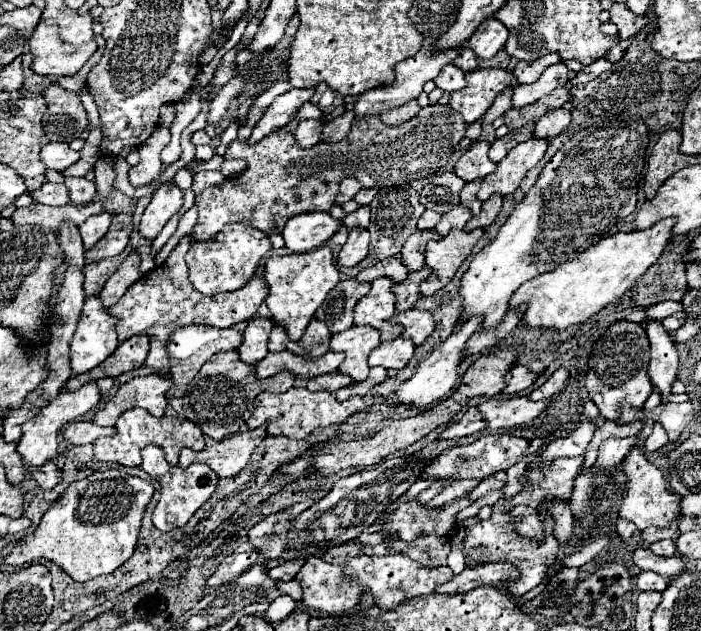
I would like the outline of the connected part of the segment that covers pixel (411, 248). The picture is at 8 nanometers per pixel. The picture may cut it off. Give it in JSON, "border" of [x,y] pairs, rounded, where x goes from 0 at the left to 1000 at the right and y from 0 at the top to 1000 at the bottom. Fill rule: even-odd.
{"border":[[[621,363],[609,366],[592,366],[572,395],[572,417],[581,423],[581,429],[595,429],[606,423],[606,388],[615,379],[629,379],[629,372]]]}

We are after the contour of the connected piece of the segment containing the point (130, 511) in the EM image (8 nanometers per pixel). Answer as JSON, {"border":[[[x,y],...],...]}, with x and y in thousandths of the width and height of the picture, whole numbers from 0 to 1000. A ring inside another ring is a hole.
{"border":[[[136,746],[96,772],[96,778],[58,819],[56,835],[19,867],[7,892],[33,899],[61,883],[84,895],[113,924],[161,908],[190,880],[204,810],[218,781],[221,775],[215,765],[187,756],[178,746]]]}

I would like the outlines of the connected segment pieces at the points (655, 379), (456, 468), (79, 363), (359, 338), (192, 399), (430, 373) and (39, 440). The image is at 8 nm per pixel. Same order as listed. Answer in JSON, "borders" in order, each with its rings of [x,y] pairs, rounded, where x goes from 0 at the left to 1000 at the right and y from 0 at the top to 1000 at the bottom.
{"borders":[[[[926,509],[920,521],[929,540],[929,575],[923,591],[929,597],[929,607],[940,613],[943,629],[949,632],[957,623],[957,607],[966,601],[966,553],[943,509]]],[[[695,689],[683,693],[675,702],[666,705],[649,705],[635,715],[629,715],[606,743],[601,759],[680,759],[686,762],[689,756],[709,750],[715,743],[726,743],[729,737],[738,734],[738,727],[752,715],[755,702],[746,693],[732,693],[732,689]]],[[[138,471],[121,477],[110,521],[101,537],[98,578],[104,594],[116,594],[144,578],[170,547],[164,528],[167,506],[153,496]]],[[[521,515],[521,518],[501,518],[495,525],[478,528],[472,534],[472,556],[489,556],[492,572],[484,578],[484,591],[504,597],[506,607],[521,604],[526,594],[524,566],[526,559],[541,547],[541,528],[538,521]]],[[[318,556],[304,563],[275,601],[275,610],[267,610],[267,623],[261,629],[261,651],[270,667],[275,667],[295,693],[315,699],[324,696],[350,674],[350,667],[361,658],[361,635],[369,623],[407,623],[418,613],[418,591],[401,588],[384,601],[367,601],[364,582],[352,578],[341,569],[338,556]]],[[[669,502],[669,509],[663,509],[663,515],[655,515],[655,521],[649,521],[632,544],[626,544],[626,550],[621,550],[618,559],[595,578],[592,594],[586,601],[581,601],[575,610],[569,610],[569,616],[566,616],[569,639],[609,648],[612,642],[638,629],[643,623],[643,616],[652,610],[652,588],[655,588],[655,578],[660,572],[663,544],[680,525],[683,515],[686,515],[686,502]]],[[[136,604],[118,610],[113,620],[87,620],[81,626],[81,632],[76,632],[67,645],[61,645],[50,661],[44,661],[41,667],[36,667],[30,677],[33,677],[33,693],[30,699],[24,702],[24,715],[36,734],[36,740],[41,737],[61,737],[64,731],[76,727],[81,721],[81,689],[84,683],[107,667],[110,661],[121,658],[124,651],[130,651],[144,632],[144,623],[141,623],[141,613]]]]}

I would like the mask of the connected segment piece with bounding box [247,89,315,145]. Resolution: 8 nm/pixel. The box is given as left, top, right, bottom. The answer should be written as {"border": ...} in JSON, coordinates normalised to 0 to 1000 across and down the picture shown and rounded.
{"border":[[[415,141],[404,151],[398,151],[378,176],[378,182],[372,185],[372,192],[364,198],[358,217],[352,220],[358,230],[372,223],[372,217],[381,217],[384,211],[401,204],[404,198],[409,198],[409,192],[421,182],[421,176],[427,173],[427,166],[438,163],[447,154],[449,141]]]}

